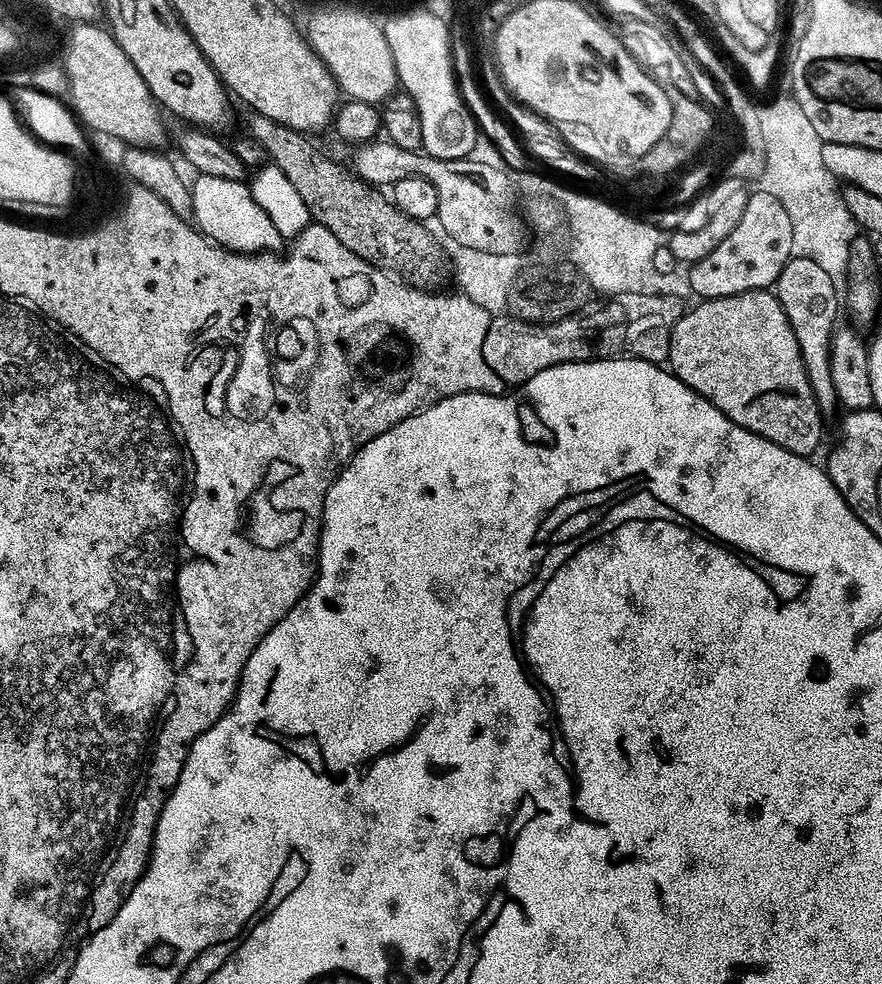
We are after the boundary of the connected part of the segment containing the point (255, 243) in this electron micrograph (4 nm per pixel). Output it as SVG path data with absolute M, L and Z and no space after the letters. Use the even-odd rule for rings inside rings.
M197 175L191 181L192 215L195 227L203 232L213 244L229 252L255 254L257 252L279 253L286 239L278 232L267 212L255 202L249 185L244 180L216 178Z

